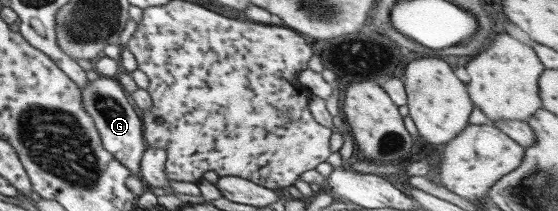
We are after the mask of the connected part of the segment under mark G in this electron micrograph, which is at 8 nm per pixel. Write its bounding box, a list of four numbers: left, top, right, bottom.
[80,75,146,176]

